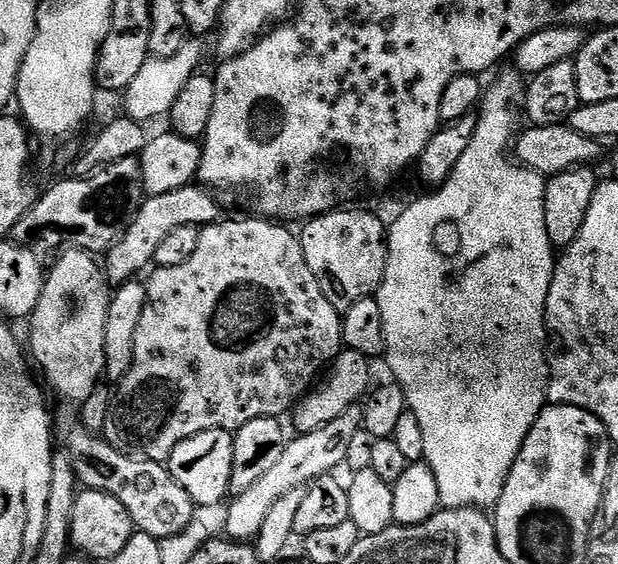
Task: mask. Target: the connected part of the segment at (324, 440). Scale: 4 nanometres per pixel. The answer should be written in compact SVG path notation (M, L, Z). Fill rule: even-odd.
M361 407L350 408L340 418L328 422L328 426L320 426L320 430L304 432L294 437L287 443L284 454L280 454L279 460L273 463L256 486L237 493L229 501L230 509L226 512L226 532L229 539L239 542L250 542L257 537L258 532L264 526L264 518L268 518L268 510L284 496L296 488L309 485L310 481L333 473L334 468L342 468L346 463L348 446L356 432L364 428L364 412Z

